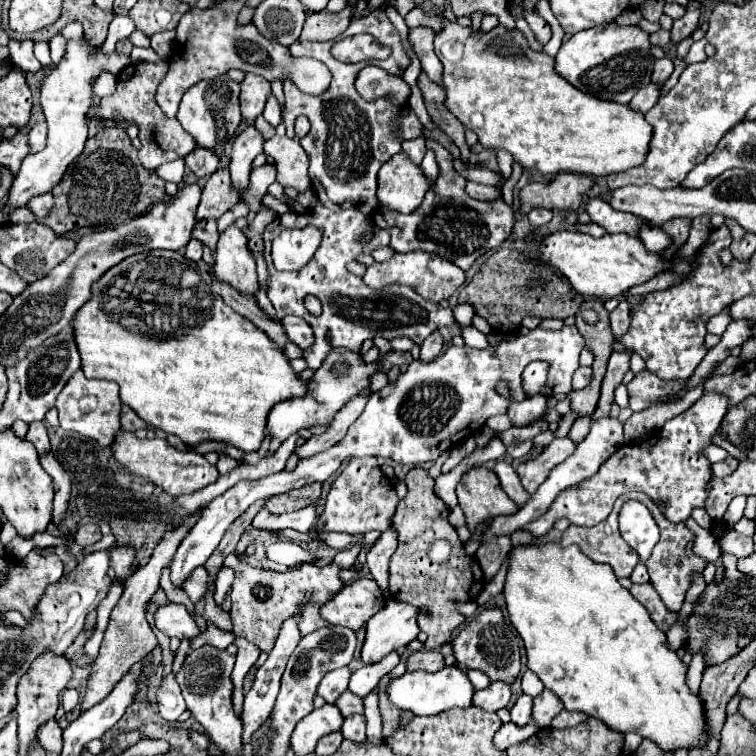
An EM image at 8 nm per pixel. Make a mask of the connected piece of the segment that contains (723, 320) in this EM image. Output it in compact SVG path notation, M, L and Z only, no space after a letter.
M725 307L719 315L715 315L715 317L709 319L707 331L713 333L713 335L721 335L729 323L731 323L731 315L729 315L729 307Z

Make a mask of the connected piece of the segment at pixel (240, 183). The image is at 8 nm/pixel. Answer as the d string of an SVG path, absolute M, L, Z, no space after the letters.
M255 127L243 129L231 143L231 185L243 195L249 189L249 173L253 159L263 151L263 139Z

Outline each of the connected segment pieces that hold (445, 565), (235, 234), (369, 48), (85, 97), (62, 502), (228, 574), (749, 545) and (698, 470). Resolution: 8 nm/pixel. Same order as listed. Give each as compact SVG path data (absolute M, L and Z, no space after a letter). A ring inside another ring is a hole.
M411 469L405 479L409 491L407 497L399 501L397 511L393 515L393 529L399 533L399 547L393 555L389 567L389 591L395 599L411 603L421 609L417 623L419 629L427 635L425 649L439 649L447 641L451 641L453 631L465 621L465 617L455 609L457 601L473 601L483 585L485 577L479 563L473 557L465 555L463 543L457 537L457 531L449 525L449 509L447 505L435 495L433 479L425 469ZM435 541L447 541L451 545L451 553L447 561L437 563L429 557L431 545Z
M231 223L219 233L213 273L219 281L229 283L237 291L253 295L257 289L255 261L247 249L245 233Z
M343 39L331 47L331 53L339 61L359 63L369 59L387 59L391 49L387 45L377 43L375 39Z
M85 39L81 41L67 41L65 55L57 65L51 65L43 77L41 83L41 109L45 113L47 125L49 125L49 139L47 147L39 153L27 155L23 159L21 171L13 181L9 201L5 205L5 213L11 213L17 207L23 207L31 197L41 195L49 189L53 189L59 179L63 177L65 169L73 163L75 157L81 155L83 145L87 141L89 131L89 109L93 105L93 81L105 71L105 73L121 73L131 63L129 55L125 53L103 53L99 47L89 45Z
M47 453L41 457L41 465L43 469L53 477L53 485L55 485L55 501L53 501L53 525L61 527L63 519L65 519L65 511L69 505L69 497L71 497L71 481L69 475L65 473L65 469L55 461L53 453Z
M223 567L223 569L219 571L219 575L217 575L217 589L215 589L215 603L217 603L217 607L223 605L225 595L227 595L229 589L231 589L233 579L235 579L235 571L232 568Z
M733 529L727 531L727 535L719 541L719 545L721 545L721 551L733 553L735 557L749 557L753 553L753 539L743 537L743 535L735 533Z
M705 393L693 407L669 419L649 441L621 445L591 479L579 483L579 487L561 491L545 515L521 529L529 531L533 537L543 537L559 519L569 519L573 525L597 525L611 513L615 499L627 491L643 491L651 499L663 501L663 515L673 523L683 523L689 519L691 509L703 507L705 503L705 485L707 479L711 479L711 465L699 451L711 445L711 435L719 429L727 407L727 397L723 399L719 393Z

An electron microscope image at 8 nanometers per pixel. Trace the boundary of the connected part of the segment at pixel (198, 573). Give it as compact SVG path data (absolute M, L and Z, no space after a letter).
M197 567L191 573L191 579L187 579L187 583L183 583L183 591L191 597L193 603L197 603L205 595L205 591L207 591L207 571L205 571L205 567Z

